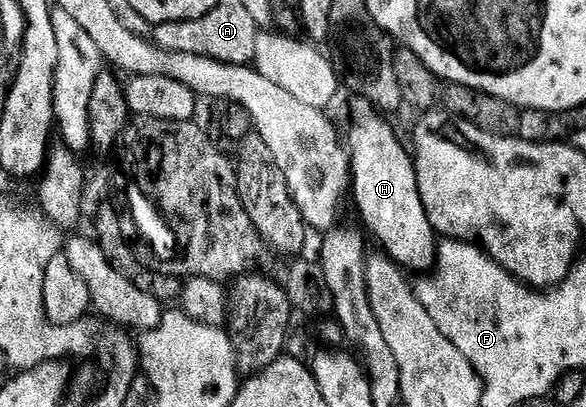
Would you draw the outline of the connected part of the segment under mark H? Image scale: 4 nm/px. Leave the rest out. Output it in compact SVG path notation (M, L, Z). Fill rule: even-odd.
M360 98L352 102L353 129L349 140L347 136L347 148L351 153L351 200L357 203L357 212L369 227L368 235L373 235L385 247L382 248L384 255L406 273L428 273L437 262L439 237L419 198L410 149L401 145L396 130L371 102Z

